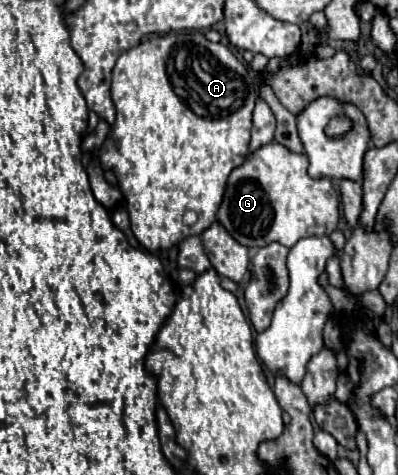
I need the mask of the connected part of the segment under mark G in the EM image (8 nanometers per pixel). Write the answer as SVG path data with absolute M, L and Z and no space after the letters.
M273 142L249 154L247 160L231 172L217 220L247 248L263 248L271 242L291 248L301 238L331 234L337 228L339 196L331 180L313 180L307 174L305 154L289 152L285 146Z

